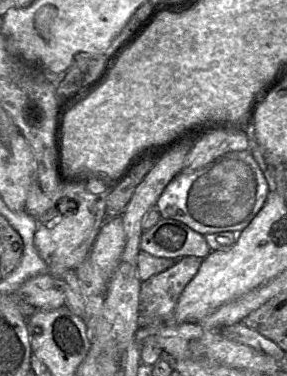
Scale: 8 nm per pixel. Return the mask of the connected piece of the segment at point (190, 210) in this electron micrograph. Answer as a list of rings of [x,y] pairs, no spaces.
[[[249,149],[228,152],[192,173],[180,173],[164,189],[156,206],[161,218],[175,219],[206,235],[222,231],[240,233],[262,209],[269,193],[267,179]]]

